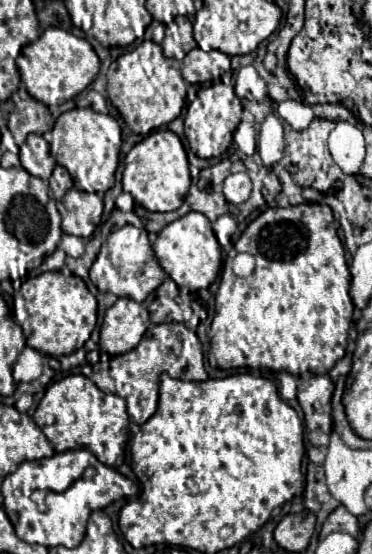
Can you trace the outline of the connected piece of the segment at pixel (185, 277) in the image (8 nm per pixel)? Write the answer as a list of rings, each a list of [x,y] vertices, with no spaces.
[[[194,211],[166,225],[158,233],[158,239],[154,243],[154,253],[162,269],[176,281],[182,293],[192,293],[192,291],[208,287],[216,279],[220,271],[220,263],[222,263],[220,243],[212,231],[212,223],[208,221],[206,215],[194,213]]]

